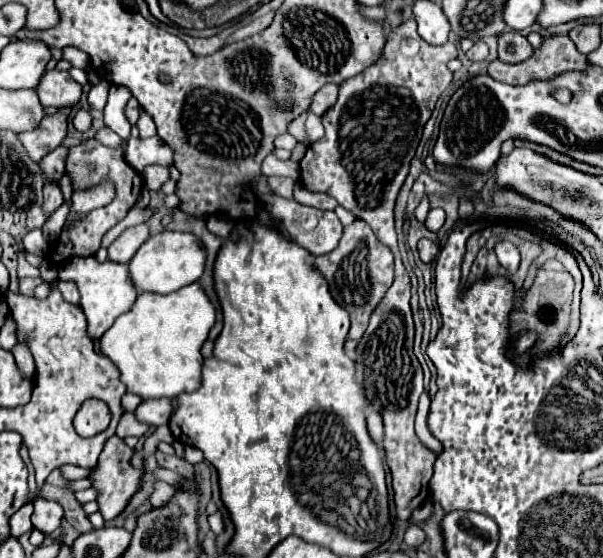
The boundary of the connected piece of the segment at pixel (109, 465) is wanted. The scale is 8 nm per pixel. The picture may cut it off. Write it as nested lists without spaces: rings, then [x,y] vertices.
[[[113,436],[105,442],[105,448],[99,456],[99,462],[97,462],[97,468],[95,472],[89,476],[95,484],[95,488],[99,490],[99,506],[101,506],[101,514],[105,520],[113,520],[117,518],[125,506],[129,504],[129,500],[139,492],[141,488],[141,478],[145,474],[143,468],[135,468],[131,466],[131,458],[133,458],[133,450],[119,438],[119,436]]]

